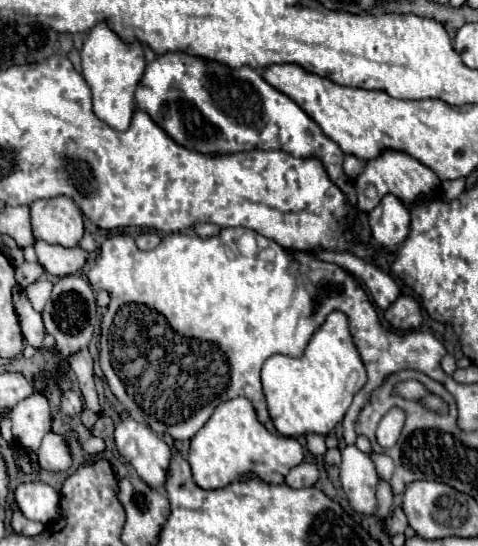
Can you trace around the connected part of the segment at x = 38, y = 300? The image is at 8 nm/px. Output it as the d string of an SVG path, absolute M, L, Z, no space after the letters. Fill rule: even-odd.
M34 281L30 287L28 287L28 295L30 295L30 301L34 303L34 307L38 311L42 311L48 295L52 291L52 283L50 281Z

